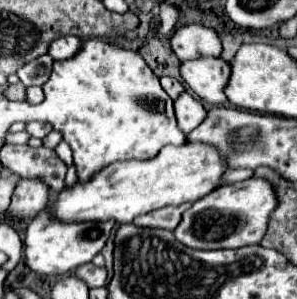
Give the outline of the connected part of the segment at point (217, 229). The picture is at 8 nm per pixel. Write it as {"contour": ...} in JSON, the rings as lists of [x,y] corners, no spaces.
{"contour":[[[251,177],[247,181],[223,185],[209,193],[209,197],[195,201],[183,213],[183,219],[173,233],[183,245],[193,249],[239,249],[257,245],[261,243],[277,205],[279,201],[273,183],[261,177]]]}

